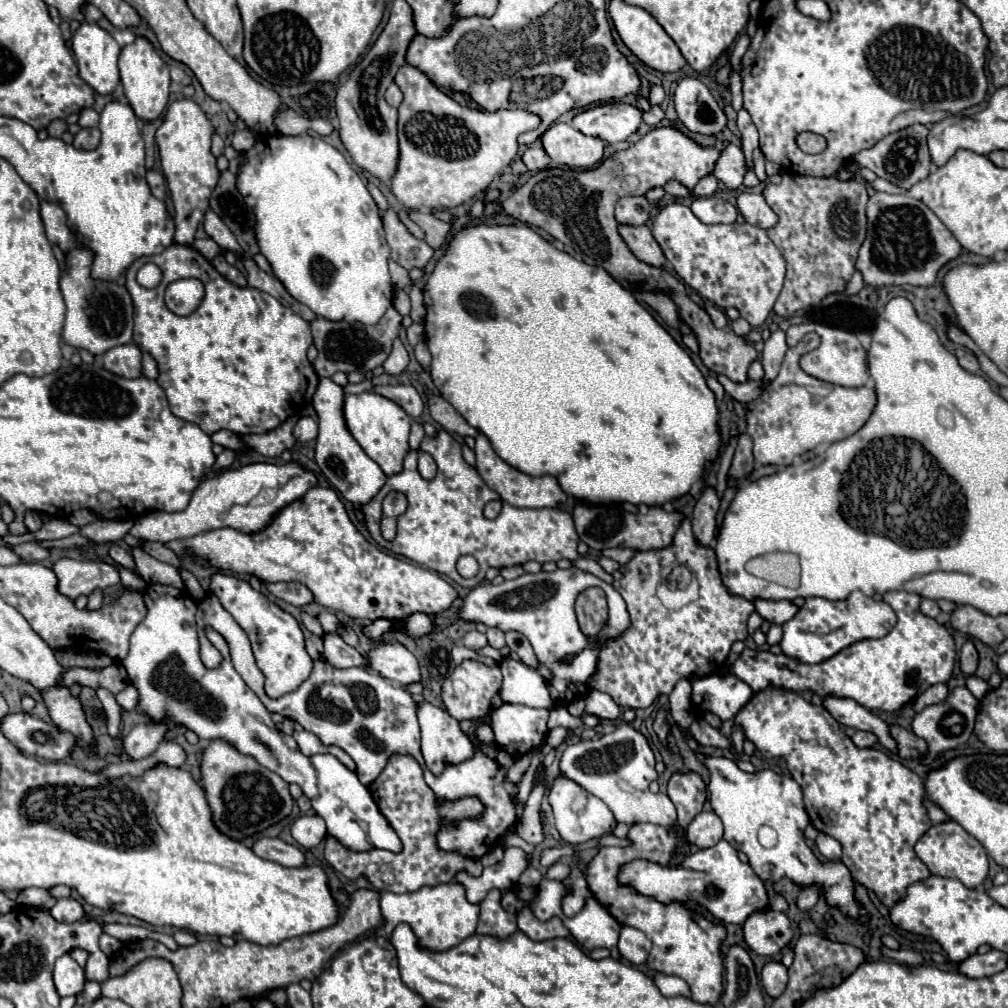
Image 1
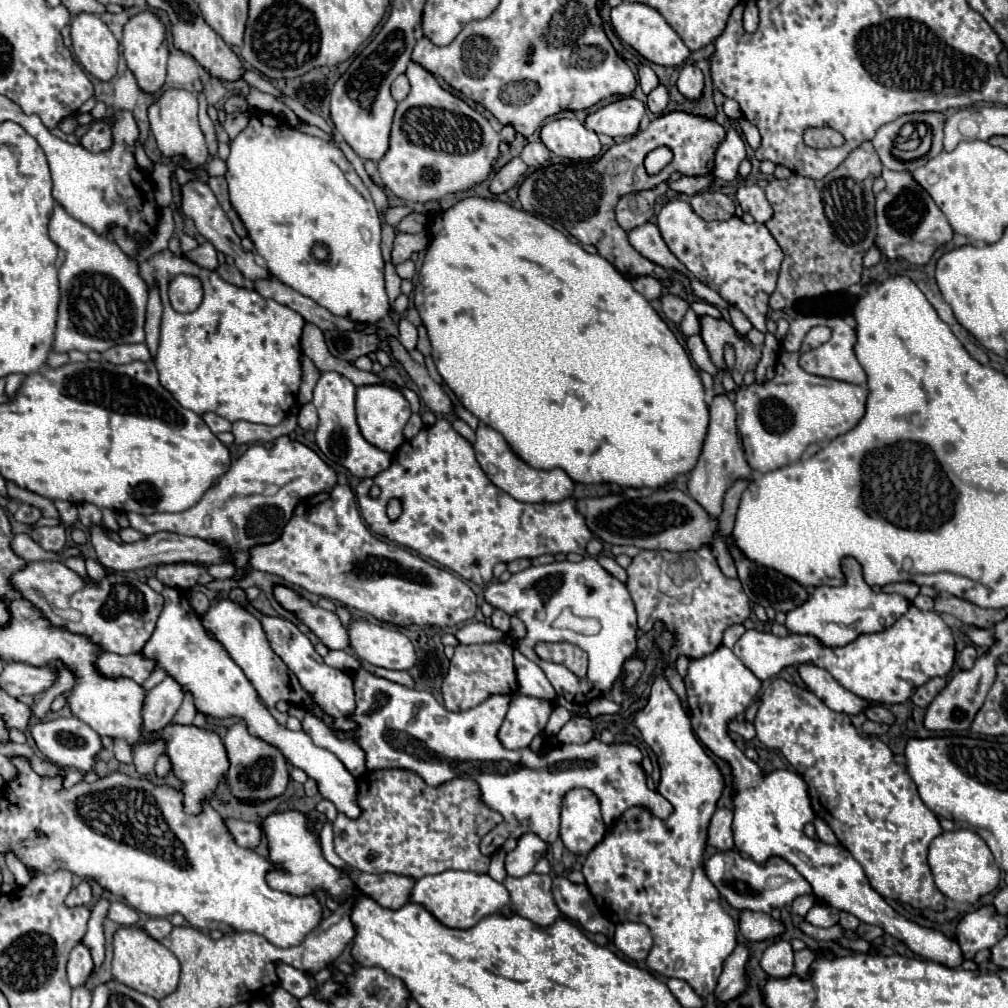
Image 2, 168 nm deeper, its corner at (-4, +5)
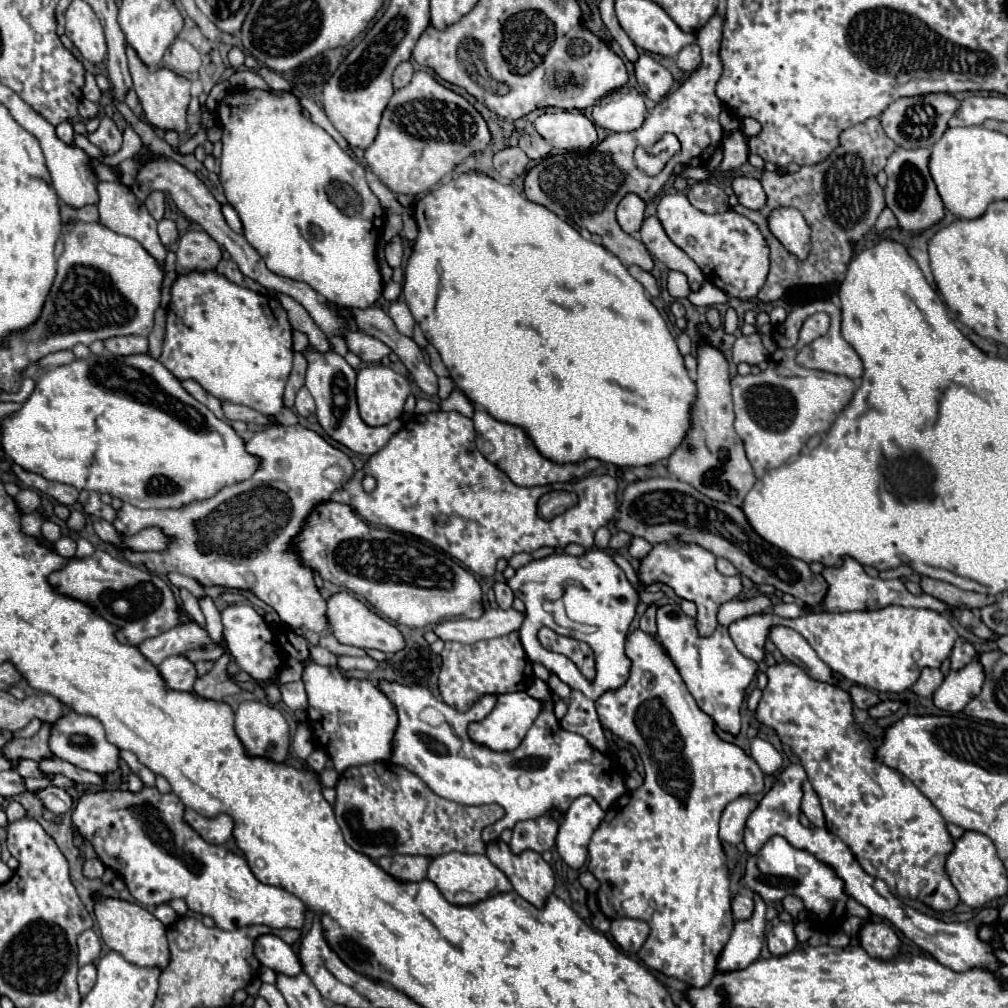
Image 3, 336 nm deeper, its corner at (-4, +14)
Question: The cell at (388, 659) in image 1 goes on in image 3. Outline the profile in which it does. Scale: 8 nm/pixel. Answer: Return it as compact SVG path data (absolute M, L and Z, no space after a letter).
M336 593L332 599L328 599L326 615L328 615L334 637L344 645L354 645L360 649L378 649L378 651L384 651L386 655L394 655L400 649L404 649L404 645L406 645L406 641L396 625L392 625L390 621L386 621L380 615L376 615L374 611L370 611L362 601L358 601L356 597L352 597L348 593Z

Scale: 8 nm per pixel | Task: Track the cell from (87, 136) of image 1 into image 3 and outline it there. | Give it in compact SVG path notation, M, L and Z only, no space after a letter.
M102 117L100 127L88 133L88 141L100 147L106 155L114 155L122 147L122 131L116 127L116 123L110 117Z

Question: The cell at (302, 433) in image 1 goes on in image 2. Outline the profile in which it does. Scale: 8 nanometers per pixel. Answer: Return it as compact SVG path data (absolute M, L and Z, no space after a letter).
M312 402L300 406L298 410L298 426L302 426L304 430L314 430L318 426L318 414Z

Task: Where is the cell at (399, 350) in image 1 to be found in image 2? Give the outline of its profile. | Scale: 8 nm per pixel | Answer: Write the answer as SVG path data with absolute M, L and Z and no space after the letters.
M386 262L384 276L386 276L386 294L390 302L394 302L394 298L400 294L400 276L396 274L396 268L392 262Z

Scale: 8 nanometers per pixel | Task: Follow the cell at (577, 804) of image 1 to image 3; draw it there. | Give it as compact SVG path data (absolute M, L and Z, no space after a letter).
M582 795L568 807L560 829L556 837L556 847L562 859L572 867L578 869L588 855L588 841L592 833L598 829L600 821L604 819L604 811L600 805L588 797Z

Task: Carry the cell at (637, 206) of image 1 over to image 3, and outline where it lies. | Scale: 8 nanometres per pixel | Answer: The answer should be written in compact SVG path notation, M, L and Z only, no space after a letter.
M628 193L618 203L618 209L616 209L616 217L618 217L620 227L630 235L638 233L638 229L642 227L642 221L644 221L644 209L646 209L644 199L640 199L636 193Z

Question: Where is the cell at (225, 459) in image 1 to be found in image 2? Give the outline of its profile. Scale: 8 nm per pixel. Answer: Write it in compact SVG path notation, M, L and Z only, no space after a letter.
M288 414L284 422L276 426L238 420L232 424L232 434L236 436L236 444L254 444L254 442L274 442L278 436L294 432L294 428L296 428L296 414Z

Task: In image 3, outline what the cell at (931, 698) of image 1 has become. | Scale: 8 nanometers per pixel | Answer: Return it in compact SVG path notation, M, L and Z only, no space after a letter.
M924 669L920 679L914 683L912 691L920 697L930 697L940 687L942 681L944 681L944 675L940 669Z

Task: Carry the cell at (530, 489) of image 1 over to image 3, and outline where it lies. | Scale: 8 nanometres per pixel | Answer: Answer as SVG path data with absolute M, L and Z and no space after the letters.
M478 409L472 417L474 421L474 429L476 429L476 447L478 451L490 461L494 463L500 471L504 471L510 481L514 485L520 487L536 487L536 485L552 485L552 483L564 483L564 481L576 481L580 477L584 477L586 473L590 473L594 469L594 461L584 461L584 463L568 463L568 465L556 465L552 461L548 461L546 457L542 457L536 447L532 445L532 441L526 437L526 433L520 427L502 423L498 419L494 419L492 415L488 415L486 411Z

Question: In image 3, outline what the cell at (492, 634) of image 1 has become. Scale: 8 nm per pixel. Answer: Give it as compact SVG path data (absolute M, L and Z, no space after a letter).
M496 583L494 593L496 593L496 603L498 603L500 609L510 609L512 607L514 595L512 595L512 591L510 591L510 587L506 583Z

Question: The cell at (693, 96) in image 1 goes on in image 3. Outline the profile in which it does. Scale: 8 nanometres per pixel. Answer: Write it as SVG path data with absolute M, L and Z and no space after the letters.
M696 43L686 45L686 47L678 53L676 63L678 63L678 69L688 71L688 73L694 71L694 69L698 69L698 65L700 65L700 47L698 47Z

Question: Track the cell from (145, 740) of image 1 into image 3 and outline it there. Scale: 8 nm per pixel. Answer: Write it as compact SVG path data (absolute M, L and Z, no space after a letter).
M172 655L168 659L164 659L158 667L166 689L172 691L192 691L192 685L196 681L196 669L194 665L184 659L182 655Z

